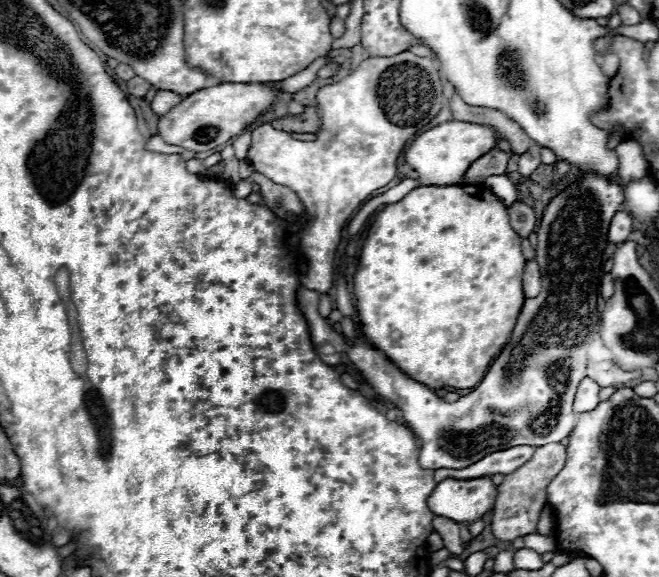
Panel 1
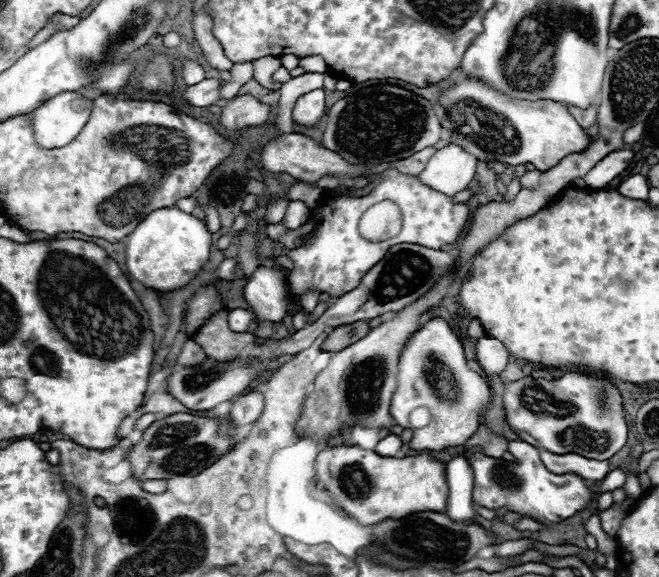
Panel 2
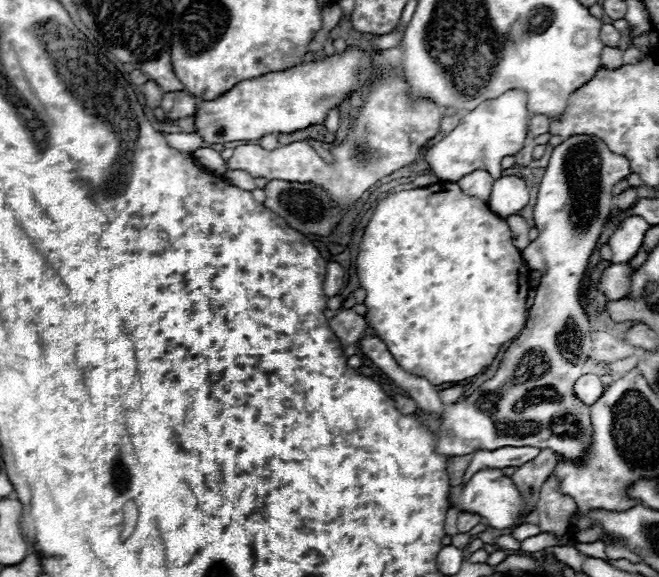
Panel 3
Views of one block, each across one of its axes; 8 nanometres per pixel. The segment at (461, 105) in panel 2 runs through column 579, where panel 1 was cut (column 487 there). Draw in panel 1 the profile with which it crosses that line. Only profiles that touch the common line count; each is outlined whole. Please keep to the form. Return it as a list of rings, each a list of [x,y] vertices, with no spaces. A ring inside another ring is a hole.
[[[450,120],[450,122],[444,122],[436,128],[422,132],[406,150],[406,162],[414,170],[418,170],[420,184],[426,184],[426,186],[460,184],[468,166],[476,158],[480,158],[480,154],[486,154],[488,150],[496,148],[496,144],[498,144],[498,136],[496,136],[496,130],[492,126]]]

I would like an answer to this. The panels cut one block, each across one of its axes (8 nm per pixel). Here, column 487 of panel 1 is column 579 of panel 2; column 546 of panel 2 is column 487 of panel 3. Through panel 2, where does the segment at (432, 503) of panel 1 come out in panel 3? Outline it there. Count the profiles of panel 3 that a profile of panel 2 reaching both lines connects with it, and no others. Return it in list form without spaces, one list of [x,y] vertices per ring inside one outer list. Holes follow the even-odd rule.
[[[482,470],[478,474],[474,474],[472,480],[462,486],[460,494],[450,496],[450,506],[460,508],[460,512],[470,512],[470,514],[482,516],[486,520],[486,524],[492,528],[510,528],[518,522],[518,518],[524,510],[524,500],[520,498],[520,492],[512,484],[512,480],[502,474],[502,470]]]

